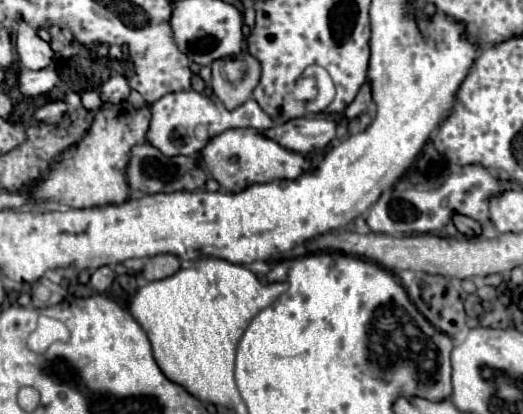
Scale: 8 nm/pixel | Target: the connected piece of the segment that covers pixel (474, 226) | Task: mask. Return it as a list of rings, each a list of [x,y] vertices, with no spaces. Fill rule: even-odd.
[[[454,213],[452,215],[452,223],[456,225],[456,229],[468,237],[474,237],[474,235],[480,235],[482,233],[482,227],[478,221],[466,217],[466,215],[460,215],[460,213]]]

